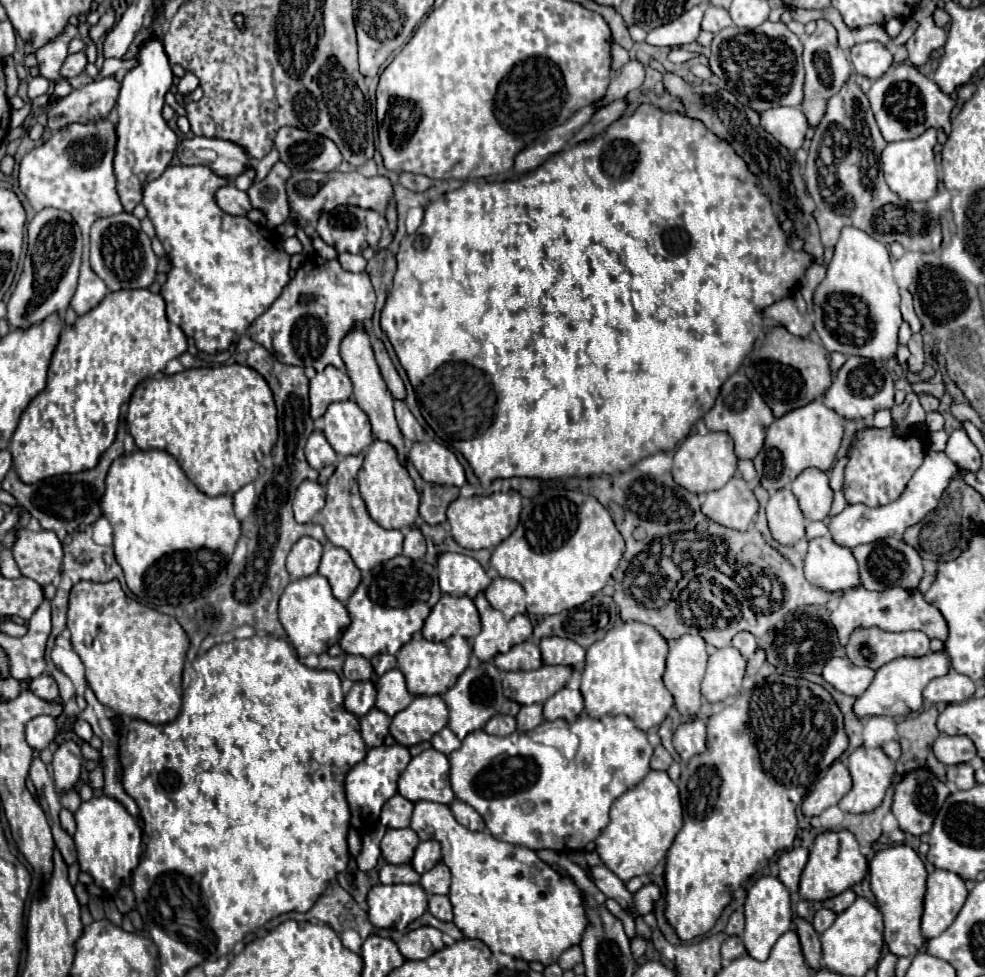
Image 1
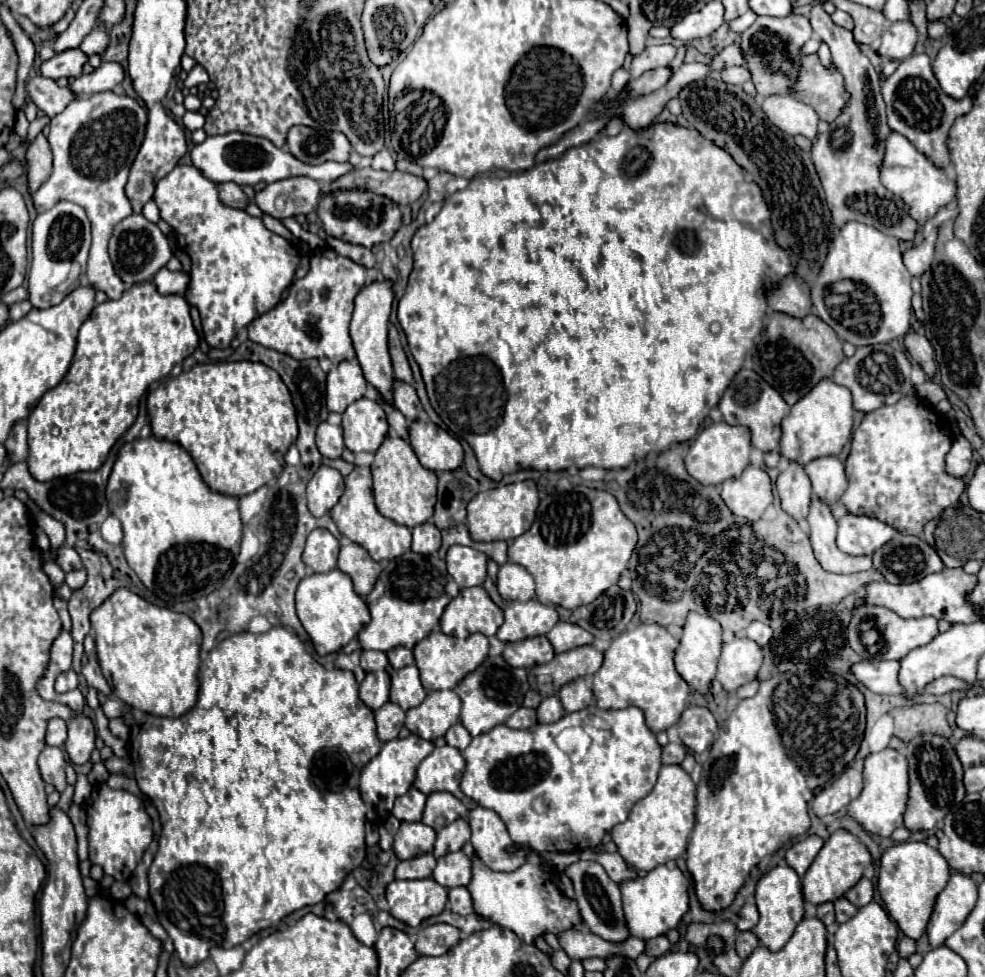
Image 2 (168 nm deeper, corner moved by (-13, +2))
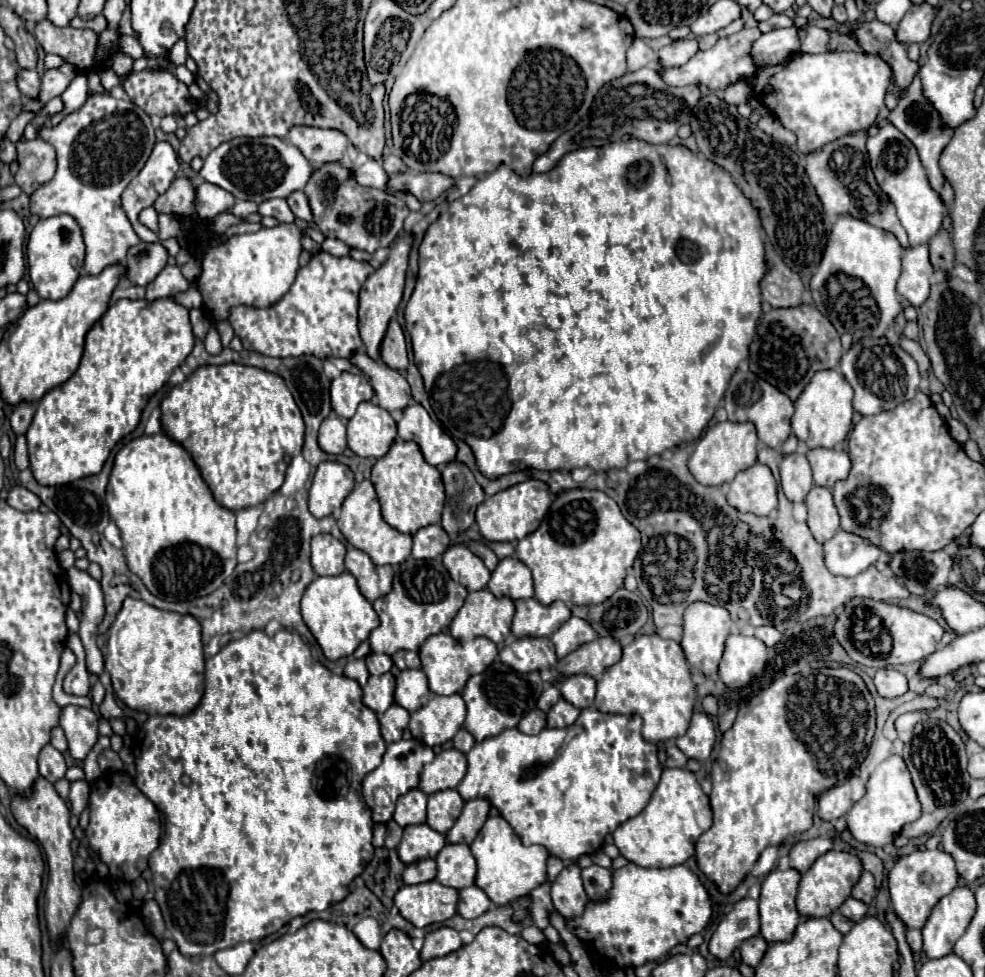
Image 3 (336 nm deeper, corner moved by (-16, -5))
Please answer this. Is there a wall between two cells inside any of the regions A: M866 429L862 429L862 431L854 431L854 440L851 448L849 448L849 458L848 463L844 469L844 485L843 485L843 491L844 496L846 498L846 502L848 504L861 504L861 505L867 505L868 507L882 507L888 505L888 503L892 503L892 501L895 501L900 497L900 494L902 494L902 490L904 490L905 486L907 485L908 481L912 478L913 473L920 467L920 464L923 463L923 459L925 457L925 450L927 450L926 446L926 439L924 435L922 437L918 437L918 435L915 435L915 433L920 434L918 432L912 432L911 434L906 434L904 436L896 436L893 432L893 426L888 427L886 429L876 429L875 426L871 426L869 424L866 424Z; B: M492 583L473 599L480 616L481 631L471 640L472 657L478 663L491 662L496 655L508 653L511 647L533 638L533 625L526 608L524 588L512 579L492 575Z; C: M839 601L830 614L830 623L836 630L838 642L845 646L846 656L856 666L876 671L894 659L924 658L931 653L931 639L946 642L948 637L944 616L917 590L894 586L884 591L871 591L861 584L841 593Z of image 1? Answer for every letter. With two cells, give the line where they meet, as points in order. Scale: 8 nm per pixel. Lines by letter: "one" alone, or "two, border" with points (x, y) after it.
A: one
B: two, border (484, 592), (485, 599), (507, 620), (516, 614), (526, 614)
C: two, border (930, 639), (921, 630), (890, 632), (876, 626), (869, 626), (857, 629), (845, 645)

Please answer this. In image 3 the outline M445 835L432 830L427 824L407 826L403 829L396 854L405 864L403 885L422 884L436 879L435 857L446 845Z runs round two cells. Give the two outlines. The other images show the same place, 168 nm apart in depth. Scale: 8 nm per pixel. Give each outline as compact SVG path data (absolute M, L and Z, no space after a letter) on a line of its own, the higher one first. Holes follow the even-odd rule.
M425 823L405 827L395 850L400 861L408 865L425 858L435 859L446 843L445 835Z
M425 858L412 864L405 865L402 872L403 885L422 884L436 879L436 859Z

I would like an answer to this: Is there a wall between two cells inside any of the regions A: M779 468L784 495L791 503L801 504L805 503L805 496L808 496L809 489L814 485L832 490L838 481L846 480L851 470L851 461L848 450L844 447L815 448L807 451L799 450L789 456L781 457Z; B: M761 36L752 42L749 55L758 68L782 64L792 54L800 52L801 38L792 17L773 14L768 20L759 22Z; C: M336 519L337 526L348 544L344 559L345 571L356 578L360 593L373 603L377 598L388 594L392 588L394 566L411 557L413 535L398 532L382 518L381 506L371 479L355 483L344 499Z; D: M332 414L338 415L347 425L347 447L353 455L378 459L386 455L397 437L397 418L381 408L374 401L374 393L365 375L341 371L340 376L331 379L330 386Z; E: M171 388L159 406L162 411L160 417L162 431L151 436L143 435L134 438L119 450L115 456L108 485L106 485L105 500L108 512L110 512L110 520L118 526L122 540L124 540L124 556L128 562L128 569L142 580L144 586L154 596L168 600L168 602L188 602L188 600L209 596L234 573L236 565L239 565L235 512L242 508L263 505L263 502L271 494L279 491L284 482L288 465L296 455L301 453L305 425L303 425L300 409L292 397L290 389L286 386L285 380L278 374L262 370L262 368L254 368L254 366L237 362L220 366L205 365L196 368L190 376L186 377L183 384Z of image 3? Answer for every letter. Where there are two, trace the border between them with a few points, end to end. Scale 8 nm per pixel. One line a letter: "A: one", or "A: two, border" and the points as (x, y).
A: two, border (804, 451), (805, 458), (809, 463), (812, 480), (815, 484)
B: two, border (795, 27), (776, 28), (761, 33)
C: two, border (348, 546), (355, 546), (361, 549), (376, 564), (391, 564), (393, 566)
D: two, border (373, 400), (362, 401), (353, 414), (345, 421)
E: two, border (162, 431), (177, 441), (189, 454), (213, 497), (221, 505), (234, 512)

